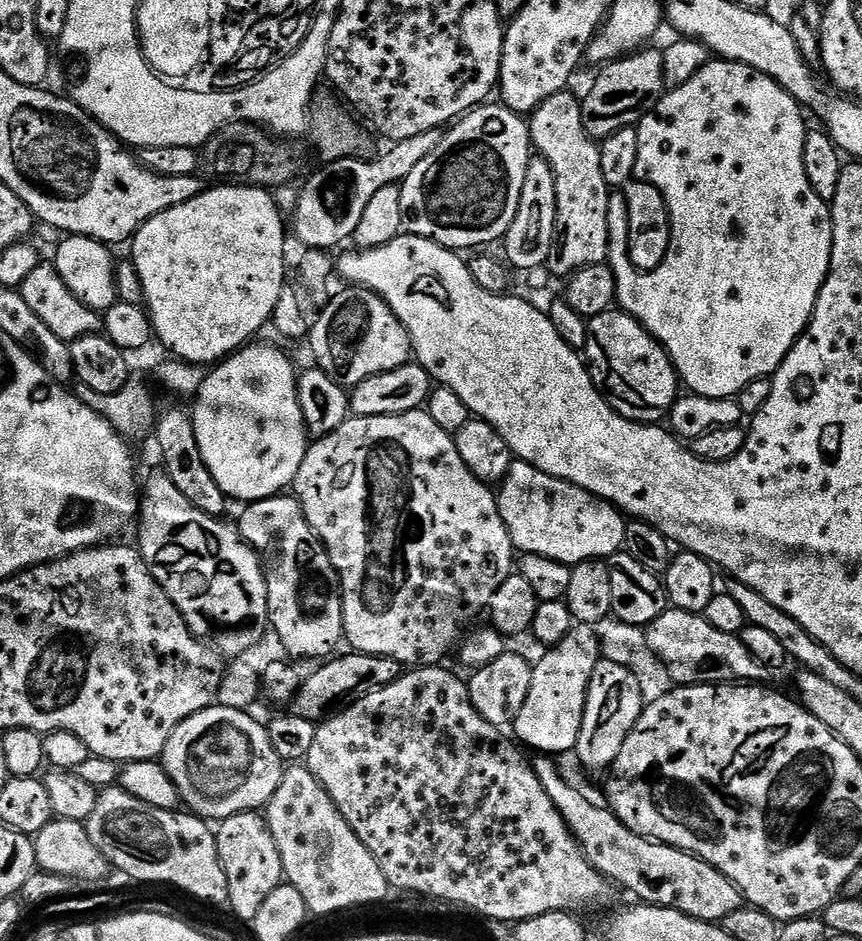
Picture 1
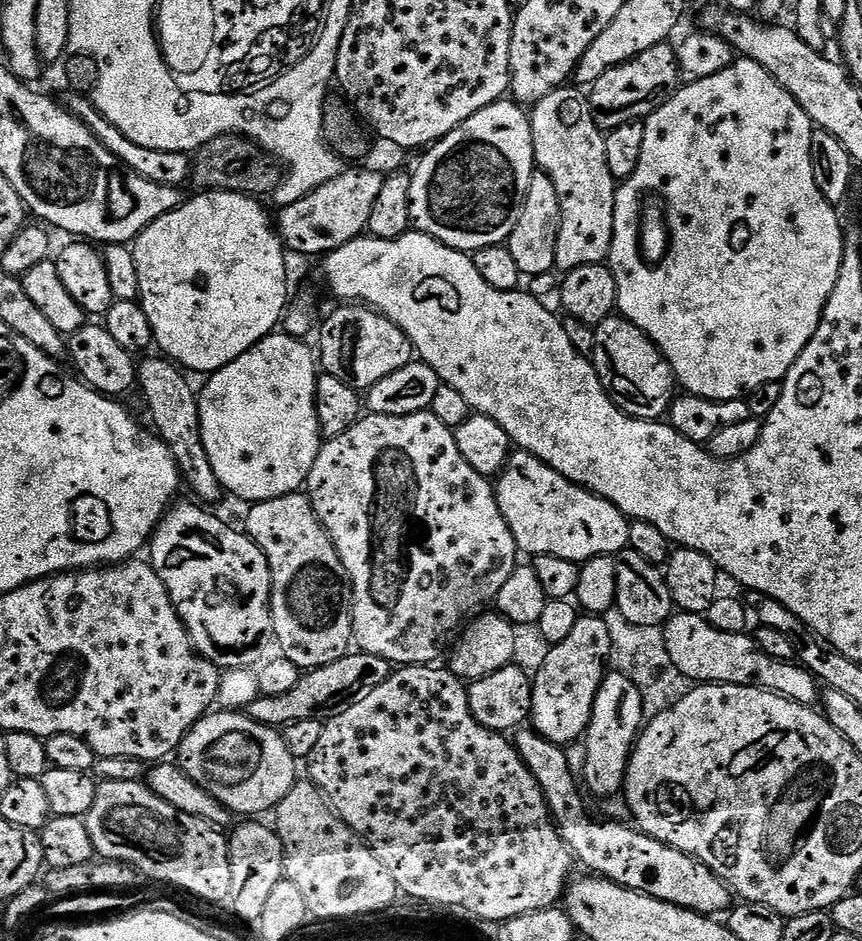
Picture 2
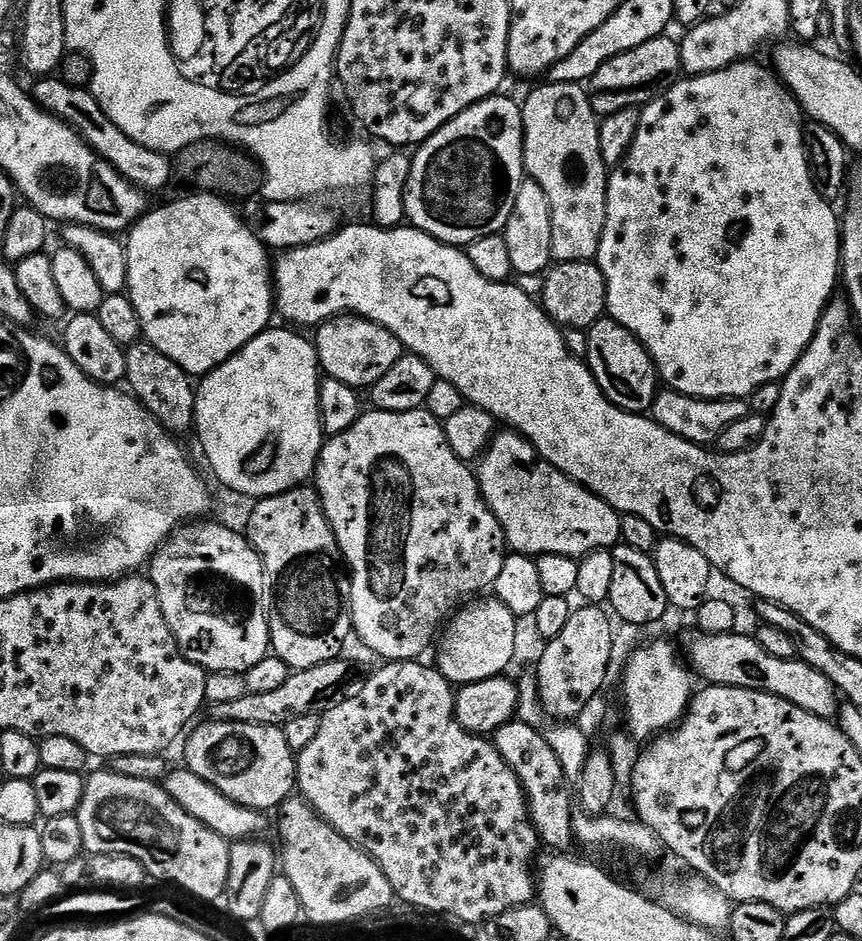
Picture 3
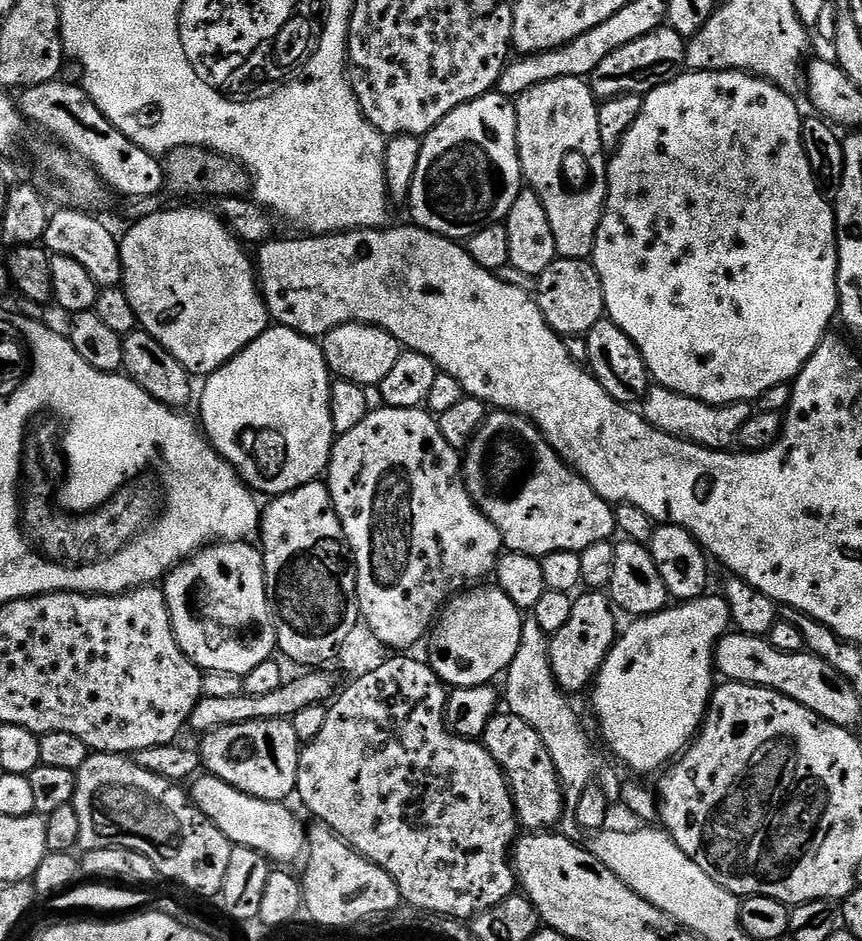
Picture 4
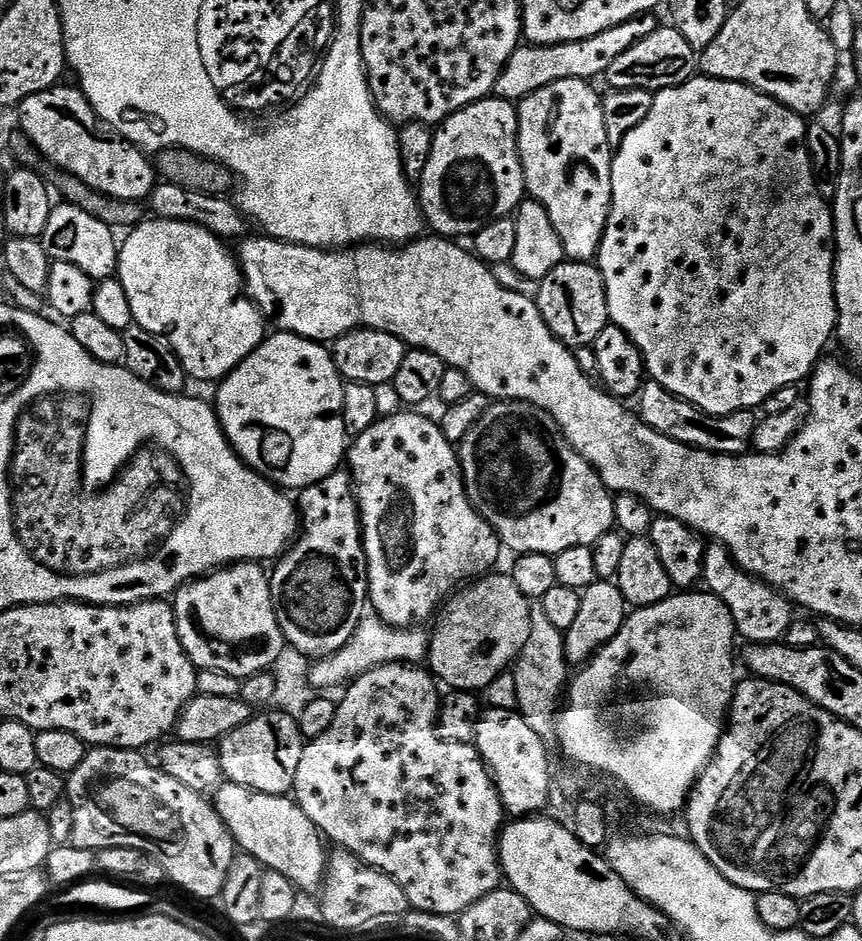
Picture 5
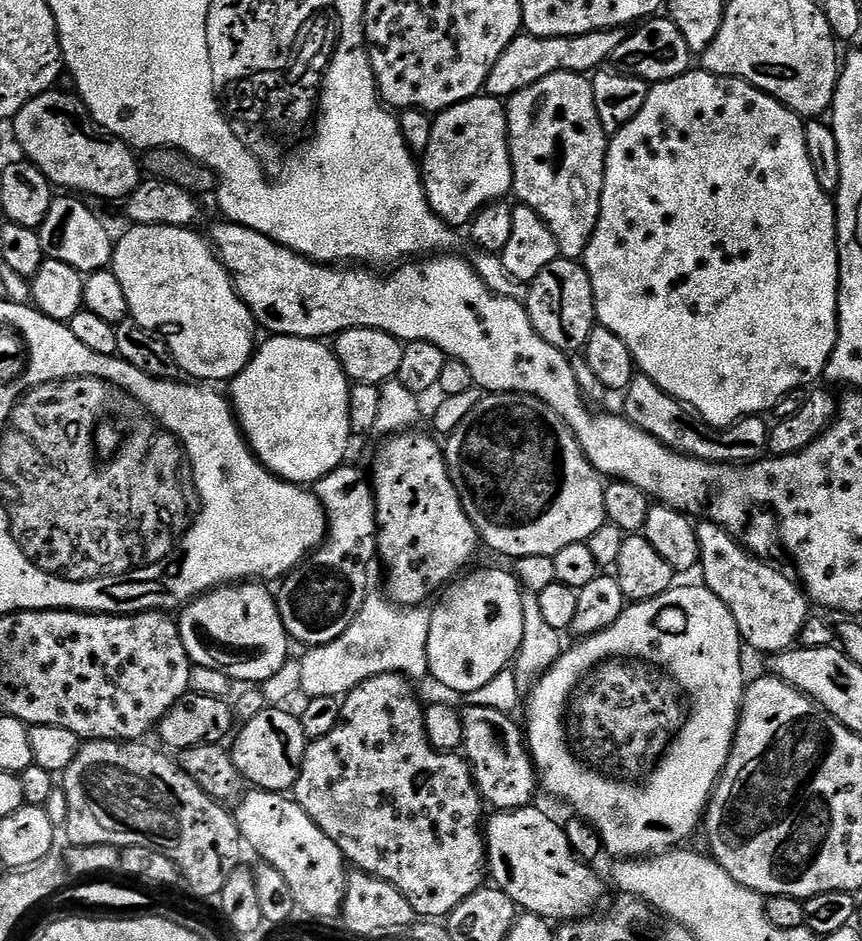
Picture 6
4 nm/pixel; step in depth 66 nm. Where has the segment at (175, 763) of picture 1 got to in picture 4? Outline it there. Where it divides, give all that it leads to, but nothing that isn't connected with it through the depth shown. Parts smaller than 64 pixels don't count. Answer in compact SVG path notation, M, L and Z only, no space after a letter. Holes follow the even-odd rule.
M291 719L255 720L209 732L198 745L203 767L222 782L254 798L287 801L287 796L296 792L302 751L302 739L292 723Z

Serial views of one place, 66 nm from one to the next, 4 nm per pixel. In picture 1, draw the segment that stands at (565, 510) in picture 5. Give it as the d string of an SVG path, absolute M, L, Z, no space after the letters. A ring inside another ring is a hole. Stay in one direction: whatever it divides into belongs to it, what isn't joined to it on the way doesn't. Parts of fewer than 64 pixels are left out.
M516 460L510 466L506 478L499 485L496 497L502 520L512 539L513 546L524 554L538 554L554 558L569 566L580 564L584 560L604 560L611 558L624 547L625 517L619 508L613 508L607 500L592 495L577 484L554 478L524 460Z

